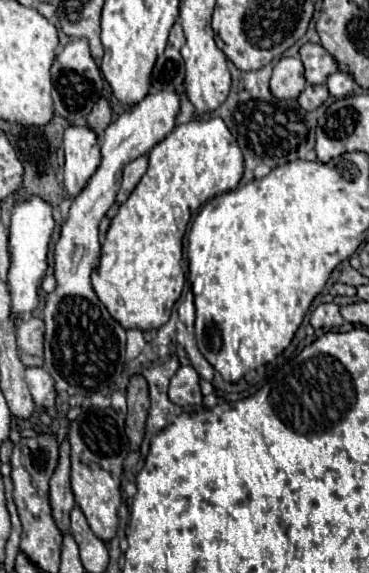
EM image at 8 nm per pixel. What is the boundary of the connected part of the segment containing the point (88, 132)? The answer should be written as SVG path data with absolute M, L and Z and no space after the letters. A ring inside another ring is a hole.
M68 127L64 133L64 189L76 197L100 165L100 147L90 127Z

